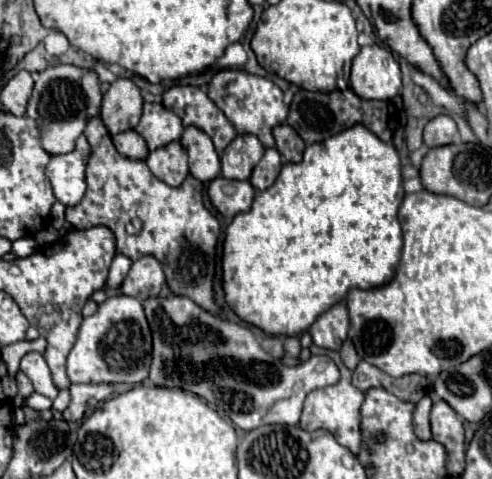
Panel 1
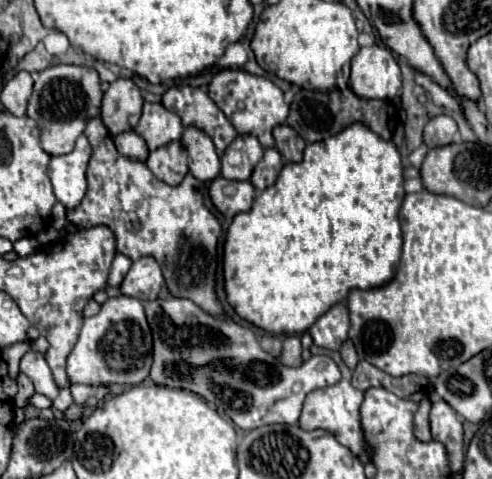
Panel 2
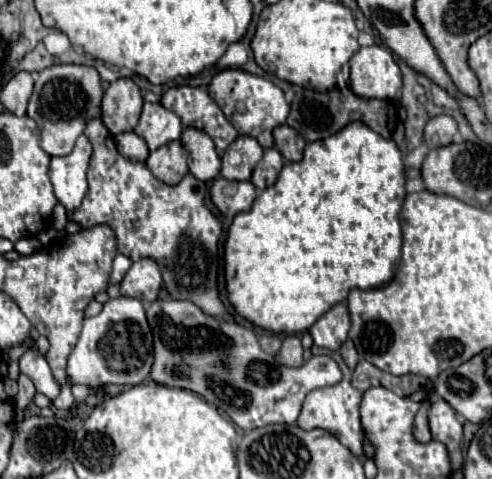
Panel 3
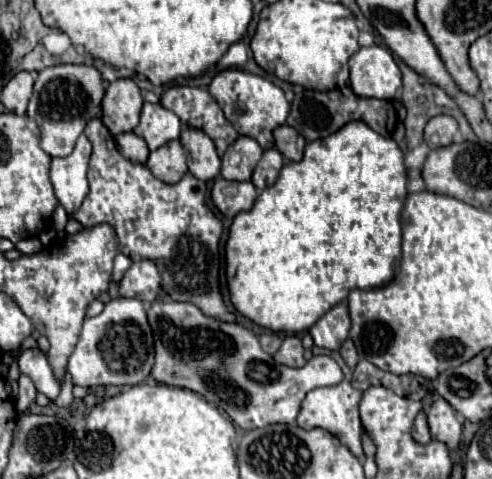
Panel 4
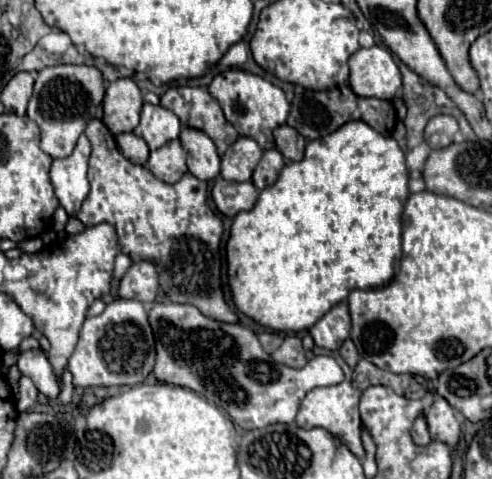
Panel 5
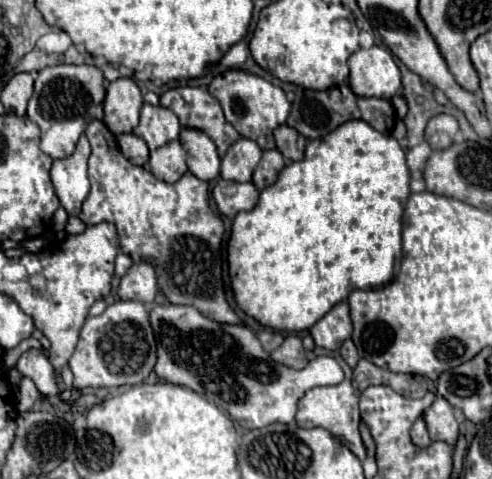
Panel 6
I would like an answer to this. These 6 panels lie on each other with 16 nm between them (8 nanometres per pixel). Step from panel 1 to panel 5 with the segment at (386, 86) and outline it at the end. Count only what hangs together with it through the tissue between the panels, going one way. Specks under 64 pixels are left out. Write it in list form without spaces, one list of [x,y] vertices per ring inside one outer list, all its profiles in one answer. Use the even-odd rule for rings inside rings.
[[[372,46],[360,48],[348,60],[350,64],[350,88],[356,96],[366,98],[394,98],[400,88],[400,70],[388,48]]]

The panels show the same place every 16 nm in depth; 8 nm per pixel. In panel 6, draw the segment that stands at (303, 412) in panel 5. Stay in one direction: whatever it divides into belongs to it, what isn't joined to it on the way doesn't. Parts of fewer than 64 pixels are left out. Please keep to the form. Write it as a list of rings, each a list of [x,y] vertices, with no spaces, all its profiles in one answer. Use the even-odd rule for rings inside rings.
[[[314,348],[314,352],[318,356],[332,356],[338,360],[338,364],[342,366],[344,374],[346,374],[346,380],[342,384],[336,384],[336,386],[318,386],[318,388],[312,388],[308,390],[300,402],[298,402],[298,412],[296,412],[296,424],[300,424],[300,428],[316,428],[316,426],[322,426],[326,428],[328,432],[332,432],[344,446],[348,446],[360,460],[366,458],[366,446],[360,438],[360,432],[358,432],[358,422],[360,422],[360,412],[358,412],[358,398],[360,398],[360,392],[356,388],[352,388],[352,368],[342,360],[342,356],[338,352],[332,352],[332,350],[324,350],[324,348]]]

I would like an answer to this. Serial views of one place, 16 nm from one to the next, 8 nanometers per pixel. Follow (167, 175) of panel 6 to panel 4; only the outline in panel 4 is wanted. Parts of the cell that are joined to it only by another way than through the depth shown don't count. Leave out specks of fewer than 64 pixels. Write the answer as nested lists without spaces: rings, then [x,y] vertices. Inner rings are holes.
[[[172,140],[172,144],[164,144],[164,148],[158,148],[150,152],[148,158],[148,170],[166,184],[176,184],[186,172],[186,152],[178,140]]]

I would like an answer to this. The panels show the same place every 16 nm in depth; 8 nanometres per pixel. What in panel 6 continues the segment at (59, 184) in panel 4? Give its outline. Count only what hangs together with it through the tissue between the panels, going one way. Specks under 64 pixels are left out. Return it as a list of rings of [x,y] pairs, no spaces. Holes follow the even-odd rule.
[[[86,136],[80,138],[76,152],[68,158],[54,160],[50,176],[60,198],[60,204],[66,208],[70,222],[66,224],[68,234],[80,234],[86,230],[86,224],[78,218],[84,198],[90,192],[90,182],[86,176],[86,162],[90,156],[90,144]]]

